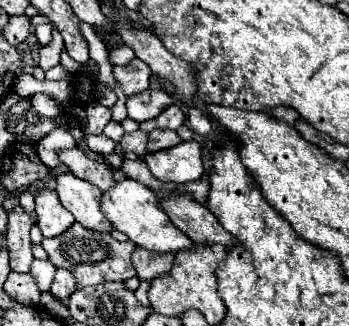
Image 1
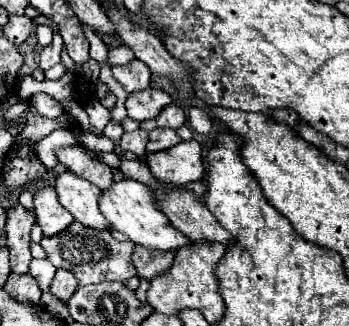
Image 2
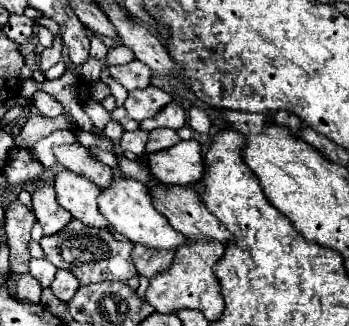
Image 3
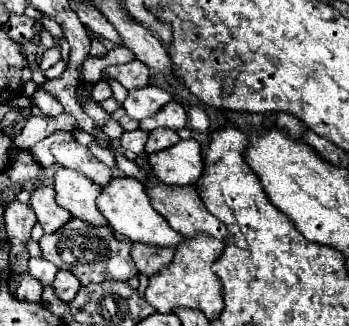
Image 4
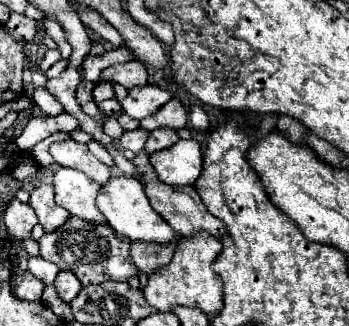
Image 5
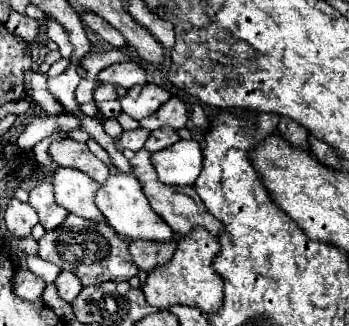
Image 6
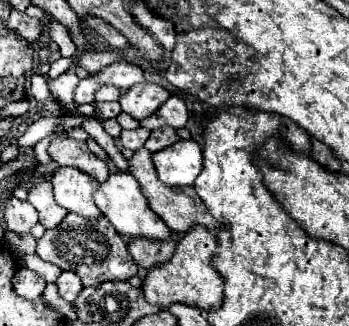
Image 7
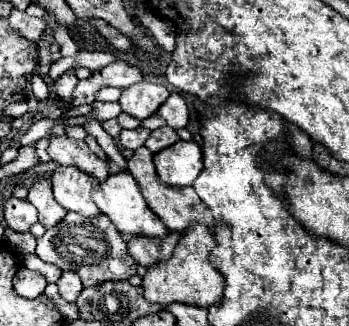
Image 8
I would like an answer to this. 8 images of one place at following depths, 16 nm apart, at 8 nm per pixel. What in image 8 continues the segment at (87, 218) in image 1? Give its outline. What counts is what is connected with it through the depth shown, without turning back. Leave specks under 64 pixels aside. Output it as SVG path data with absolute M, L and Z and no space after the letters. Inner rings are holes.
M58 166L52 174L52 190L56 202L66 210L82 214L86 218L100 214L92 200L96 184L98 182L92 176L72 166Z

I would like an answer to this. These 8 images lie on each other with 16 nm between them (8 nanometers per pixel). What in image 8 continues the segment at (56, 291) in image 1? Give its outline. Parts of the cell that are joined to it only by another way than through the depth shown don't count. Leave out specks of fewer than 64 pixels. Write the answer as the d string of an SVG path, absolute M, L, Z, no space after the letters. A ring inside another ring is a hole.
M62 272L62 276L58 278L58 288L60 288L60 296L68 302L74 302L76 296L82 292L82 282L74 272Z

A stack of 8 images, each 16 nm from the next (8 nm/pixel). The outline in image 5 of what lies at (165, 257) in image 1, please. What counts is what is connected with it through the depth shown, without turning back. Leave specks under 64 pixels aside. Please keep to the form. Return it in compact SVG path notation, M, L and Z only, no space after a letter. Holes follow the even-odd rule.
M132 242L130 256L132 256L136 268L138 268L140 272L144 272L146 276L150 276L150 274L154 274L156 270L164 268L166 264L170 264L170 260L172 260L172 256L174 256L174 248L172 248L172 246Z

